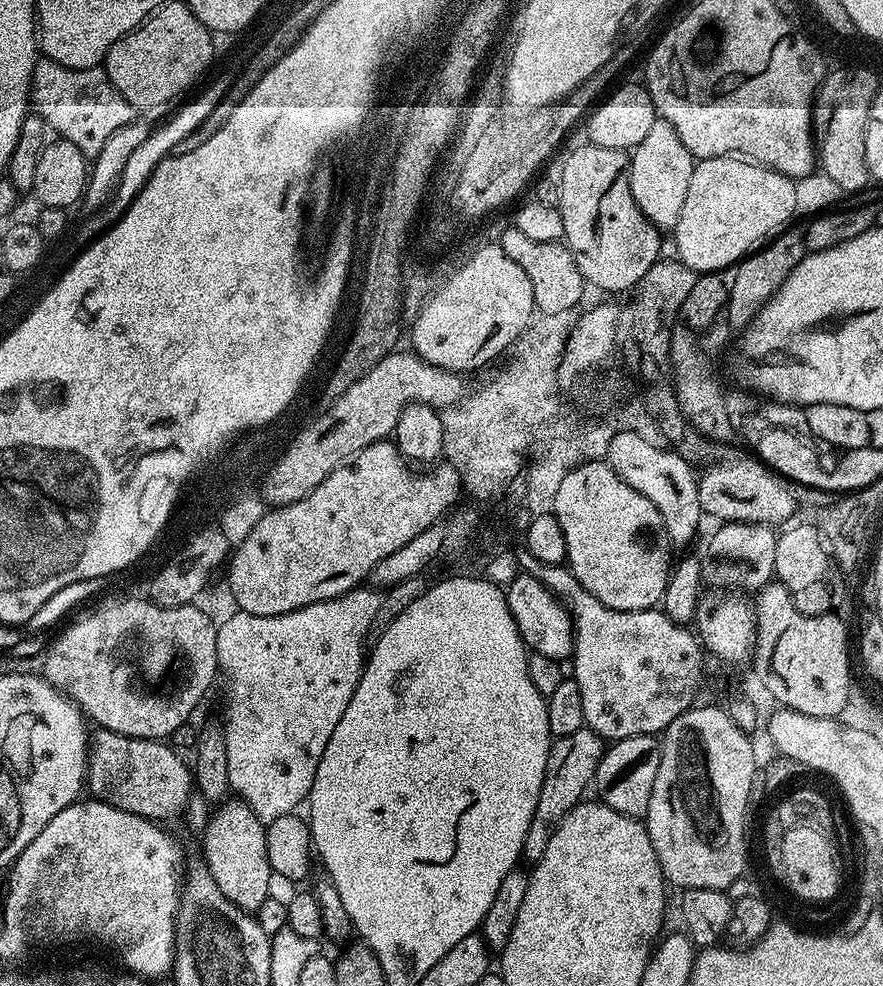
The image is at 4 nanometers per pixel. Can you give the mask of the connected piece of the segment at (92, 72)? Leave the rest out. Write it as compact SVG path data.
M47 58L37 59L30 100L40 119L59 139L74 142L89 158L95 158L112 134L134 120L130 102L118 94L103 67L67 68Z

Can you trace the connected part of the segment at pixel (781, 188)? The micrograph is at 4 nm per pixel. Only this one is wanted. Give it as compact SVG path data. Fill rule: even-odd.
M715 156L699 161L690 174L686 202L682 202L682 214L678 214L674 229L675 255L697 274L716 272L739 264L749 253L759 249L765 241L779 235L793 223L796 216L795 184L793 177L783 176L774 168L765 168L763 164L754 164L735 156Z

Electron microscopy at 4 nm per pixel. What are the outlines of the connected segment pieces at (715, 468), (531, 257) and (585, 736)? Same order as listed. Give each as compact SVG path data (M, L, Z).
M740 456L737 460L724 460L721 464L710 465L705 472L701 471L698 476L700 507L709 517L720 522L781 526L798 507L797 497L793 493L791 496L783 488L784 484L775 472L765 467L759 459L751 459Z
M508 226L498 238L498 245L530 278L537 313L549 312L550 315L556 316L559 312L570 311L583 298L584 288L586 289L584 275L578 270L578 262L572 256L572 252L563 243L534 242L534 238L526 238L522 230Z
M587 726L569 736L557 736L553 739L552 748L548 752L542 790L538 794L538 806L532 815L530 830L526 834L522 853L525 861L535 862L542 858L542 850L546 850L546 842L550 842L552 831L573 806L585 799L584 791L587 788L589 791L590 785L595 781L596 771L605 751L605 741Z

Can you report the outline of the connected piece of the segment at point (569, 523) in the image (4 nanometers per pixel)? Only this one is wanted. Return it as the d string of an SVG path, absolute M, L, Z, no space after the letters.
M603 459L581 462L559 477L557 490L551 493L551 511L566 538L566 564L578 582L599 602L616 611L646 611L655 609L664 599L668 577L674 567L674 549L668 543L662 514L638 490L628 485L611 464Z

